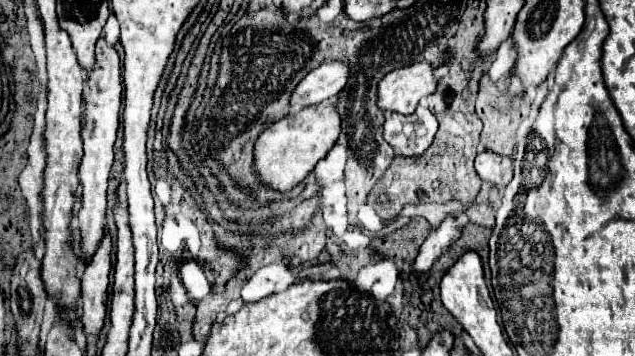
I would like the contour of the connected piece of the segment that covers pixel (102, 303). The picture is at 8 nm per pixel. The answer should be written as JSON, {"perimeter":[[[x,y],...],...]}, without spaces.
{"perimeter":[[[105,228],[105,236],[97,246],[95,254],[87,262],[81,276],[81,322],[85,334],[97,336],[103,328],[107,314],[107,288],[109,288],[109,272],[111,272],[111,236],[109,228]]]}

